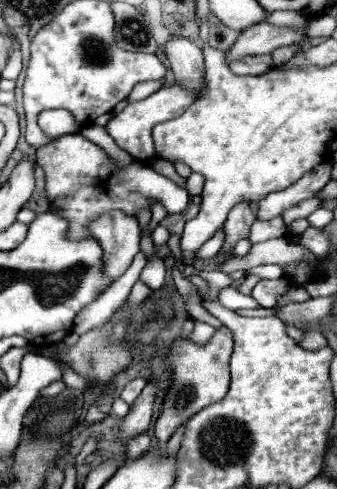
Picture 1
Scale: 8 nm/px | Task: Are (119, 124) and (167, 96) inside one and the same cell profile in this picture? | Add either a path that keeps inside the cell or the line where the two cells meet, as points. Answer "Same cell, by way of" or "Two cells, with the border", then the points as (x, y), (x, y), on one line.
Same cell, by way of (137, 124)

